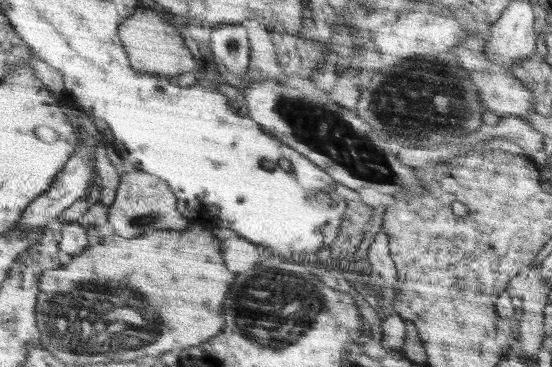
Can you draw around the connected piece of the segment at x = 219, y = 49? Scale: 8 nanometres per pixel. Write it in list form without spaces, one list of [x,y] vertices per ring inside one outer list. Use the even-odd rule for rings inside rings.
[[[223,24],[223,26],[217,26],[213,30],[215,32],[211,34],[212,51],[223,67],[224,73],[233,77],[235,80],[237,76],[244,76],[249,68],[250,60],[249,32],[246,30],[246,27],[243,27],[241,24]]]

